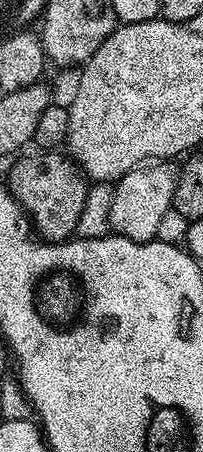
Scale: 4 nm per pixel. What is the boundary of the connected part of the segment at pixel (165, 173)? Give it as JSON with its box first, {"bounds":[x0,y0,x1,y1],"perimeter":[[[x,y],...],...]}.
{"bounds":[110,159,178,241],"perimeter":[[[158,159],[128,171],[116,182],[112,195],[110,227],[117,236],[133,241],[152,241],[157,238],[164,211],[171,209],[174,204],[174,192],[178,182],[175,166],[170,165],[173,164],[169,160]]]}

